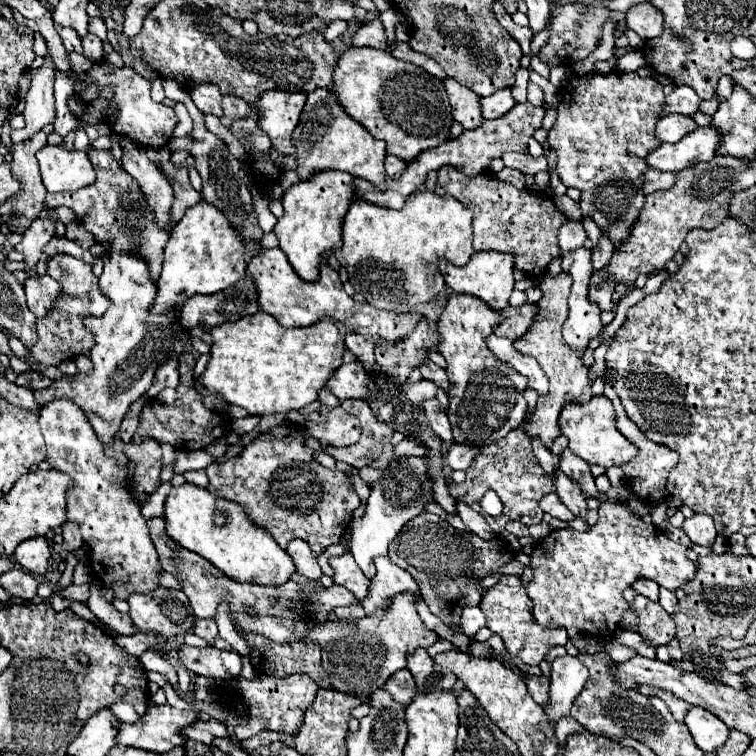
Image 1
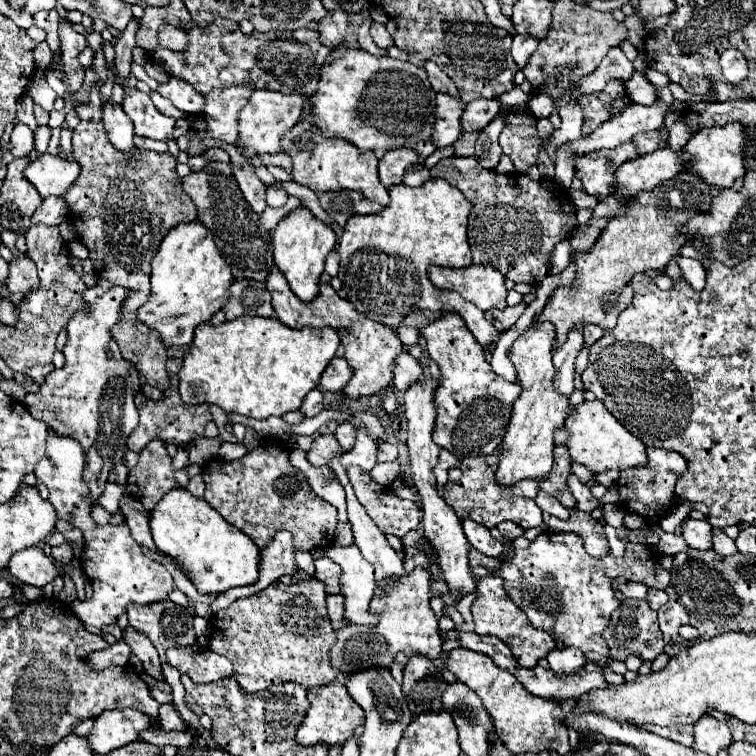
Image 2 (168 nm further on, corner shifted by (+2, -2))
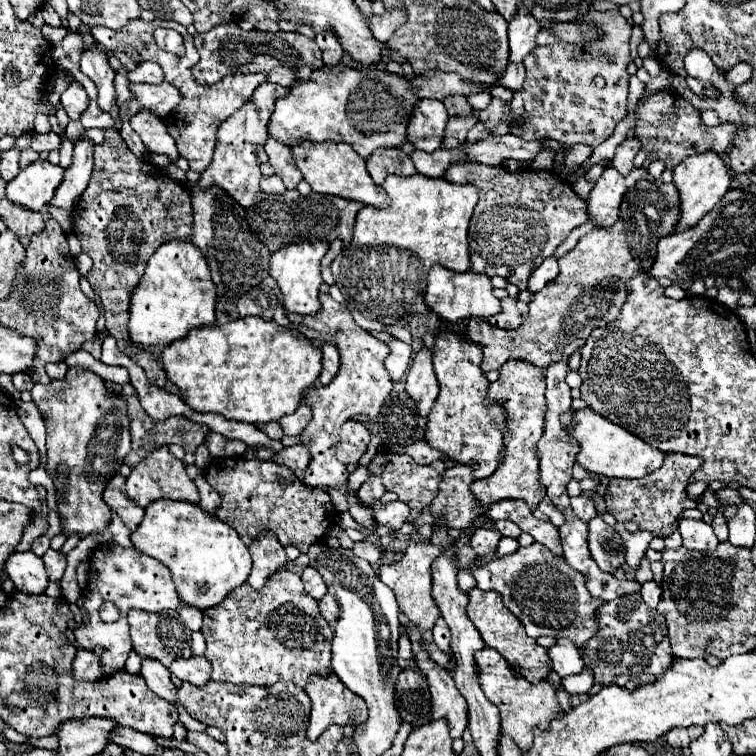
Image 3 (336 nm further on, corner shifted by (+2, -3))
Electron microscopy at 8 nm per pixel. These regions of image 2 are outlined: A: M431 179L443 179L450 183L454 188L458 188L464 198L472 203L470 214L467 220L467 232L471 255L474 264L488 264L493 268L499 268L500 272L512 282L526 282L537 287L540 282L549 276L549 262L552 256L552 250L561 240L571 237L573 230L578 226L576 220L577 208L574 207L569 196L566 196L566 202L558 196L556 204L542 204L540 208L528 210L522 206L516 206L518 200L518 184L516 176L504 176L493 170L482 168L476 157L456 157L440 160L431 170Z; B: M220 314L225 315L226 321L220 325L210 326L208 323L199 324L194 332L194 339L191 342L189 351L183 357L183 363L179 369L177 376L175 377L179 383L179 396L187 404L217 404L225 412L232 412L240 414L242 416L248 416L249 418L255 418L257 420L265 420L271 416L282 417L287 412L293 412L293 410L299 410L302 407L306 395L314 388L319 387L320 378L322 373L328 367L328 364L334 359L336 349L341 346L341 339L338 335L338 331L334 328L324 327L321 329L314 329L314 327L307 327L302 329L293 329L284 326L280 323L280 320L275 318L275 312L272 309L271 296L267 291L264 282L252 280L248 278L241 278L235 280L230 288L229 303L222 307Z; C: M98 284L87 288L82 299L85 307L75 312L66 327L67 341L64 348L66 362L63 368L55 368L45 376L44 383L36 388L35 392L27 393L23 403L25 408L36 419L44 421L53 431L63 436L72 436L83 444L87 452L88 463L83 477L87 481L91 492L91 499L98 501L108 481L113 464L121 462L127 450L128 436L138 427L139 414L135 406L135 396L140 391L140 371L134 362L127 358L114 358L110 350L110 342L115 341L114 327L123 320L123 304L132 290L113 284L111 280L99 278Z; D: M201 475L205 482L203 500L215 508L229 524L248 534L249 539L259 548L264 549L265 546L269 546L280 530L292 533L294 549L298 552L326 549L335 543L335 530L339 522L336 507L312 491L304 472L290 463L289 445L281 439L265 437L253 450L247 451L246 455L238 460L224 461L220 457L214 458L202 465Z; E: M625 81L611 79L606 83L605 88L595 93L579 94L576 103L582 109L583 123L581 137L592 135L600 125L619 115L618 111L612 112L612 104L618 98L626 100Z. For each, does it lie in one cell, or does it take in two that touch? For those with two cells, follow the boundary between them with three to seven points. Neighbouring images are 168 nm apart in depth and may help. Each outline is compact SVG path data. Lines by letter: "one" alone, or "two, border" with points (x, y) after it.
A: one
B: two, border (274, 317), (247, 315), (226, 321)
C: one
D: one
E: one

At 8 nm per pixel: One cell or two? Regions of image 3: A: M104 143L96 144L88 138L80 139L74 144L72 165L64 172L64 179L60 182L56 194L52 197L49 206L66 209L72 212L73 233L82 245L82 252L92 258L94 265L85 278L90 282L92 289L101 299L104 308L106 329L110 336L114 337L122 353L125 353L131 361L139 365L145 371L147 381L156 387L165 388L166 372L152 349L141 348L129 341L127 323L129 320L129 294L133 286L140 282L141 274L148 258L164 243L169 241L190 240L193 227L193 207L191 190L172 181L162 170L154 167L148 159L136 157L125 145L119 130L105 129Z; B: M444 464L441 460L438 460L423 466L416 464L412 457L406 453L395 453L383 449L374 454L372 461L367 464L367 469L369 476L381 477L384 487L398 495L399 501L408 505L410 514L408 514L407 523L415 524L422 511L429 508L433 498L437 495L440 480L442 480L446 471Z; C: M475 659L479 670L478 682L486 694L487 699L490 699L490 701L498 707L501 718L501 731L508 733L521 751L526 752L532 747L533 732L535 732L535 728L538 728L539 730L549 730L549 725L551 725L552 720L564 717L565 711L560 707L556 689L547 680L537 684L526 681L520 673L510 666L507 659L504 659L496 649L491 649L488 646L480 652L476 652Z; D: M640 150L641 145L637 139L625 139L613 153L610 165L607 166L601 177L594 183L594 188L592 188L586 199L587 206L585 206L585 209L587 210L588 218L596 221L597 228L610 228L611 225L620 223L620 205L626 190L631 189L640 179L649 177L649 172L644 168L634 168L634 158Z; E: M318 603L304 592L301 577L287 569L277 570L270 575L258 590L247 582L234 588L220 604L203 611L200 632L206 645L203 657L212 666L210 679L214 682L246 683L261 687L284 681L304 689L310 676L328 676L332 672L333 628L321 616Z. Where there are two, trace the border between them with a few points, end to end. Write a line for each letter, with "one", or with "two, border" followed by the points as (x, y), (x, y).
A: two, border (95, 145), (93, 147), (93, 164), (89, 180), (74, 203), (72, 211)
B: one
C: one
D: two, border (610, 165), (621, 175), (627, 175), (633, 167)
E: one

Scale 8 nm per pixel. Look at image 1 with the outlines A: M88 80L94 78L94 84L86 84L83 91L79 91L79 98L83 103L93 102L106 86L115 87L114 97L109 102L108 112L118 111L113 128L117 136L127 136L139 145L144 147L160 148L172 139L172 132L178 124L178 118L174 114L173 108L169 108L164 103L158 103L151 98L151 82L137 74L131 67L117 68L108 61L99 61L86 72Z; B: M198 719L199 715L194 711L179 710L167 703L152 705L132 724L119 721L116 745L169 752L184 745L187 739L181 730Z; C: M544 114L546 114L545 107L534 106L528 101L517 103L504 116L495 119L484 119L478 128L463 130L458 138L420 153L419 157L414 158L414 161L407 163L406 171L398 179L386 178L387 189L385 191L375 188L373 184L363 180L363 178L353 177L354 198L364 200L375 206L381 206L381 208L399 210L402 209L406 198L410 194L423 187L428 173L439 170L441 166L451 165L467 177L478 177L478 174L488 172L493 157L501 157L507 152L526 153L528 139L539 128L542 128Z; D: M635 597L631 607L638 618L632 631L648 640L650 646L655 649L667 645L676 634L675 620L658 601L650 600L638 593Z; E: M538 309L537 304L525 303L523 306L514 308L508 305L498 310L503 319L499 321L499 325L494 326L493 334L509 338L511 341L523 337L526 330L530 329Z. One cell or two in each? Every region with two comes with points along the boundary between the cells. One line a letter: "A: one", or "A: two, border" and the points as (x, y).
A: one
B: one
C: one
D: one
E: one

